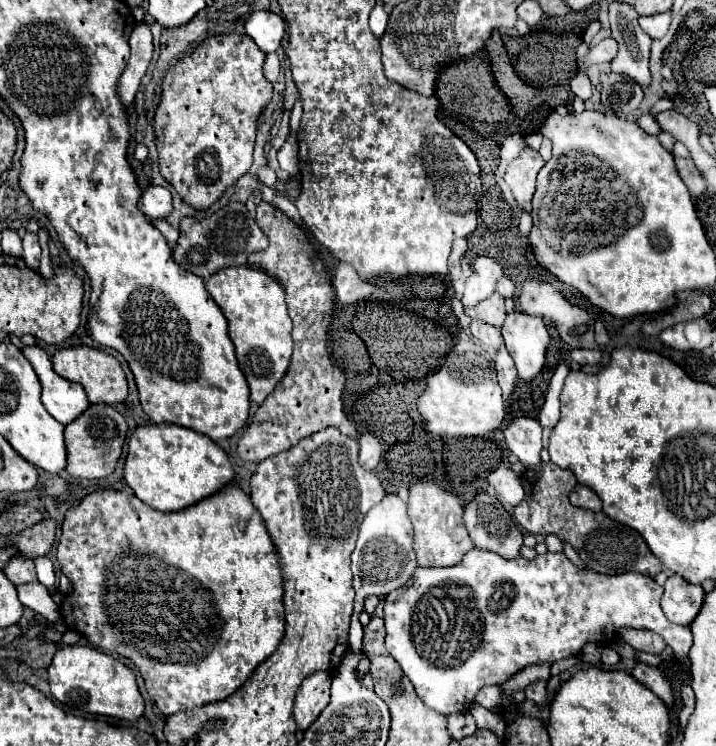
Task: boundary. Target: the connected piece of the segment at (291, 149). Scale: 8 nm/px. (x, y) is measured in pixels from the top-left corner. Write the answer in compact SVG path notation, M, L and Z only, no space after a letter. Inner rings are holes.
M289 136L287 144L277 152L277 160L281 170L287 170L289 174L299 174L299 160L297 160L297 136Z

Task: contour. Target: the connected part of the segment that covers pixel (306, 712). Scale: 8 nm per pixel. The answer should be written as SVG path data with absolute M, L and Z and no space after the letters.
M325 672L311 674L303 680L303 684L297 690L295 708L293 708L297 730L309 728L311 722L329 704L329 688L331 688L331 676Z

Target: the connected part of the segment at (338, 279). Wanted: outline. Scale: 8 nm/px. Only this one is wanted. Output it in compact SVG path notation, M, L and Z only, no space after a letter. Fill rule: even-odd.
M341 262L337 266L333 282L335 282L335 292L337 292L339 300L345 304L353 304L361 298L367 298L373 292L373 286L369 282L361 280L359 274L355 272L355 268L347 262Z

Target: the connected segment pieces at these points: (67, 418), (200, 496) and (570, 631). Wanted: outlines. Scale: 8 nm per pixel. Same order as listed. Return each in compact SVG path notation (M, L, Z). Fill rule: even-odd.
M25 346L23 356L33 364L35 372L41 380L43 406L63 426L77 420L77 416L81 416L81 412L85 412L91 406L81 384L73 384L53 372L51 360L45 350L41 350L39 346Z
M149 424L139 426L129 436L125 482L151 508L175 512L217 494L221 488L235 484L237 478L225 450L207 436L175 424Z
M479 548L469 550L463 562L451 568L415 568L411 580L385 596L385 646L389 654L399 662L405 676L413 682L417 696L433 710L449 716L455 712L467 712L475 700L475 694L483 686L503 684L513 674L523 670L527 664L555 662L561 658L575 656L591 640L611 642L615 640L617 628L645 628L657 632L675 652L677 658L687 658L693 644L691 630L669 622L659 606L663 588L653 578L643 574L619 574L601 576L593 570L579 570L565 554L537 556L535 560L513 558L505 560L493 552ZM413 612L421 628L421 656L413 644Z

